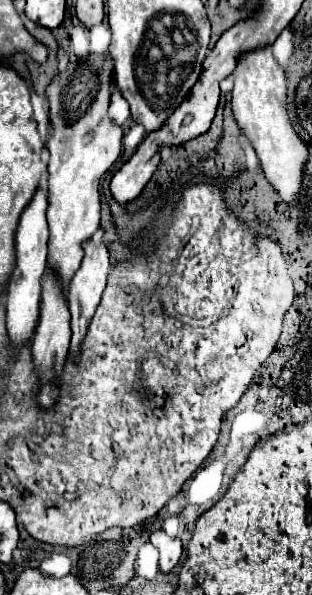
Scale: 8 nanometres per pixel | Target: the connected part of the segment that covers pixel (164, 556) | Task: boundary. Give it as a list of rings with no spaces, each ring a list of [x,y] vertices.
[[[155,530],[151,534],[151,544],[159,550],[159,568],[163,574],[169,574],[173,566],[179,562],[183,546],[179,538],[169,538],[163,530]]]

